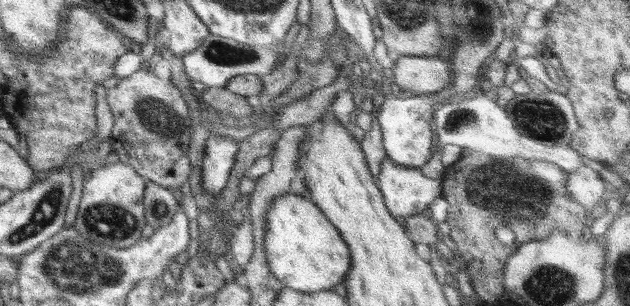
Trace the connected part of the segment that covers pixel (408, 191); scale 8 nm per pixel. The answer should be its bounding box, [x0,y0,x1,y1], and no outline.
[377,157,442,216]

